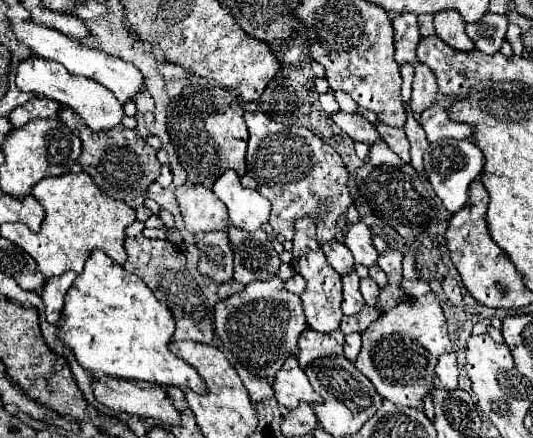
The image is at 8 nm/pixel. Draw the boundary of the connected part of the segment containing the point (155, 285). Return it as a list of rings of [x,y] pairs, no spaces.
[[[143,234],[135,238],[125,240],[127,250],[127,262],[123,268],[135,276],[139,276],[145,284],[151,286],[155,296],[169,306],[173,312],[173,318],[177,322],[173,340],[191,340],[201,344],[211,344],[215,338],[215,324],[211,320],[211,306],[207,296],[201,292],[201,288],[193,282],[193,276],[189,274],[185,266],[185,254],[179,246],[171,244],[169,240],[149,240]]]

